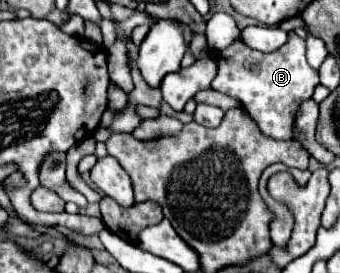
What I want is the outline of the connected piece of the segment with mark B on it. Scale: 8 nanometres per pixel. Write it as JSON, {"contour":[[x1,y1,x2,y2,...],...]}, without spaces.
{"contour":[[294,31,289,32,289,39,280,50,264,54,252,50,242,40,236,40,226,50,218,52,218,74,212,80,212,88,228,94,244,104,248,114,256,120,260,130,278,140,292,138,292,124,300,104,312,98,314,88,318,86,318,72,308,66,304,56,304,40]]}

